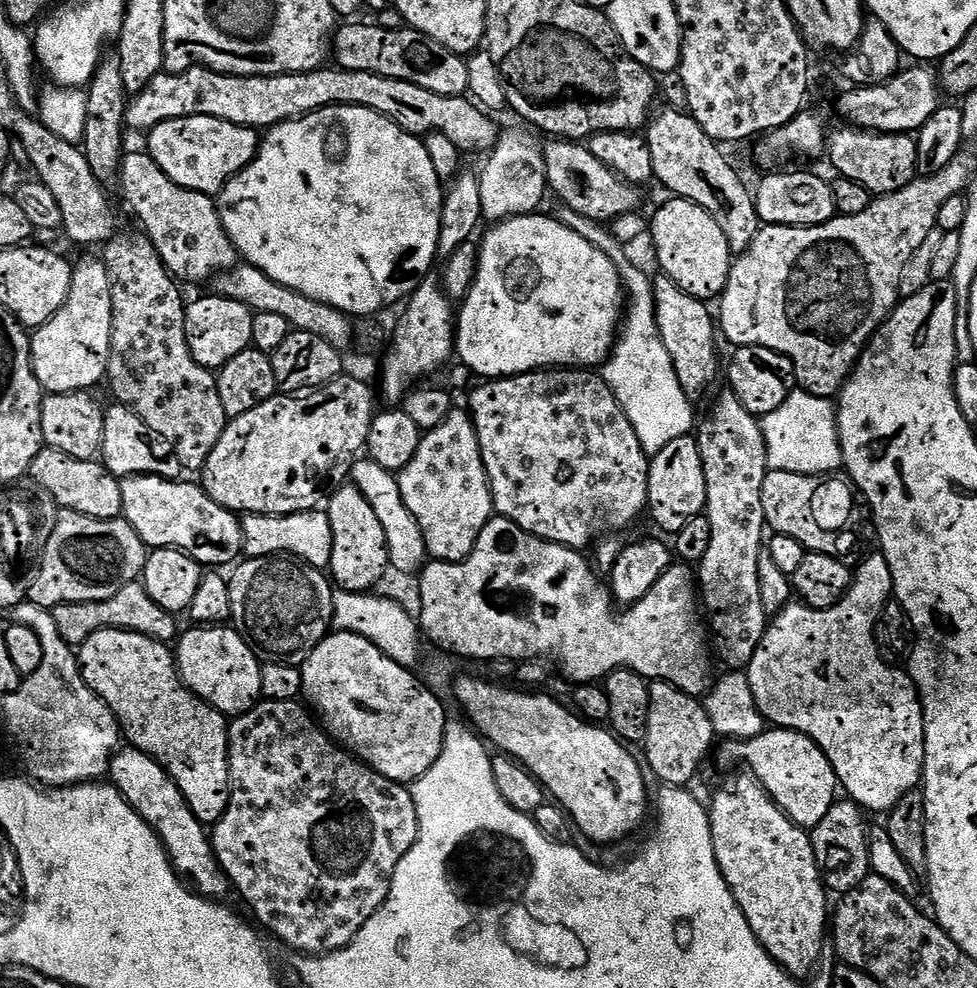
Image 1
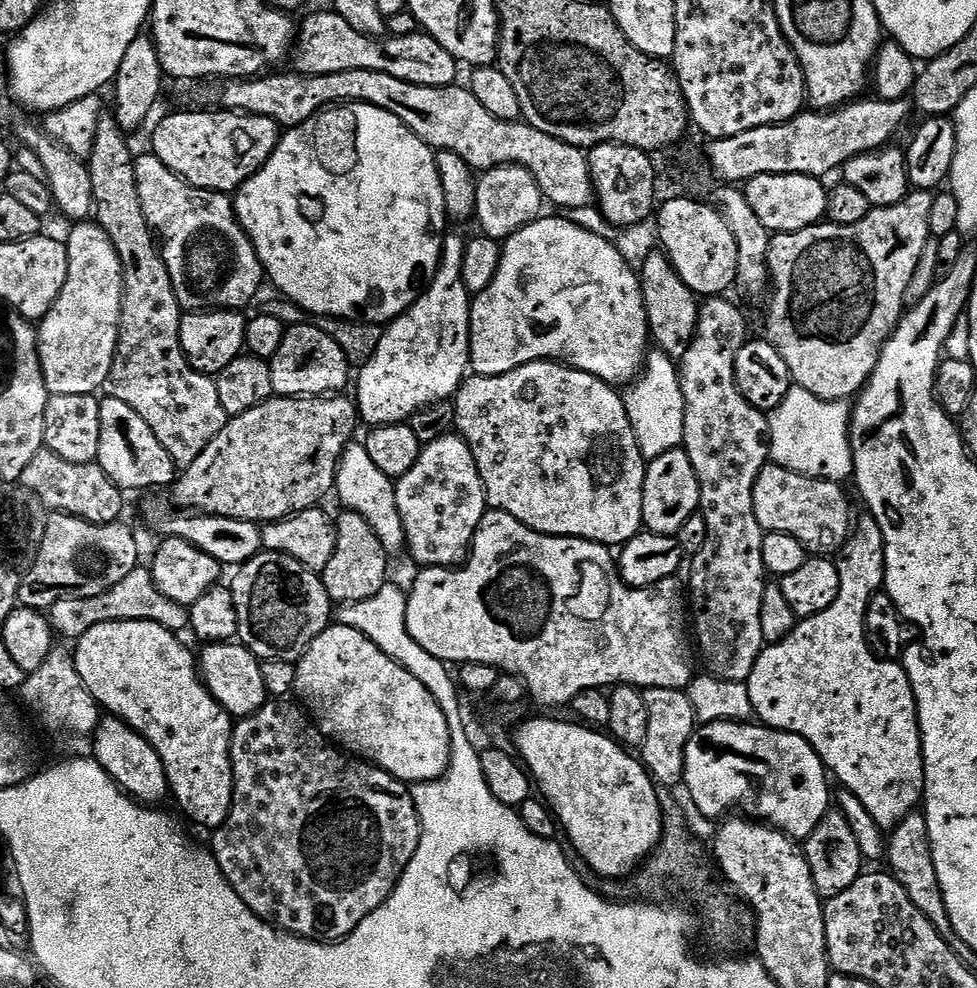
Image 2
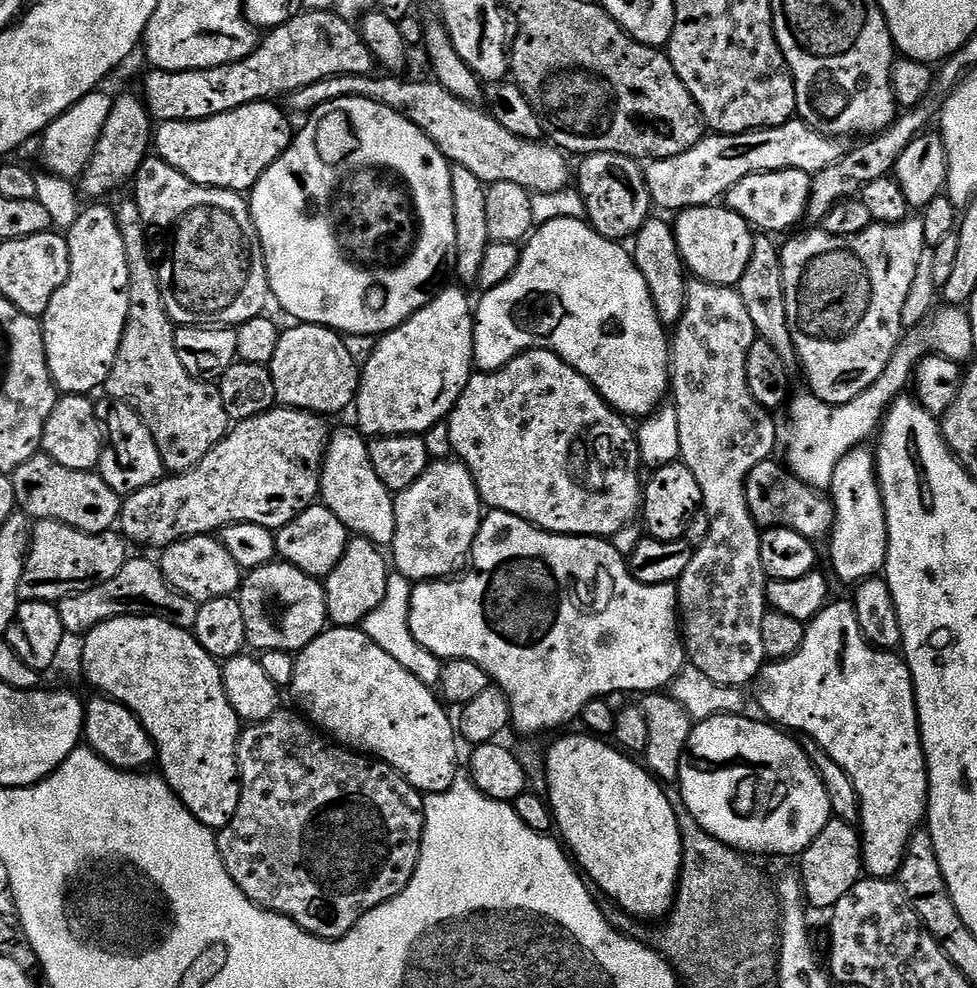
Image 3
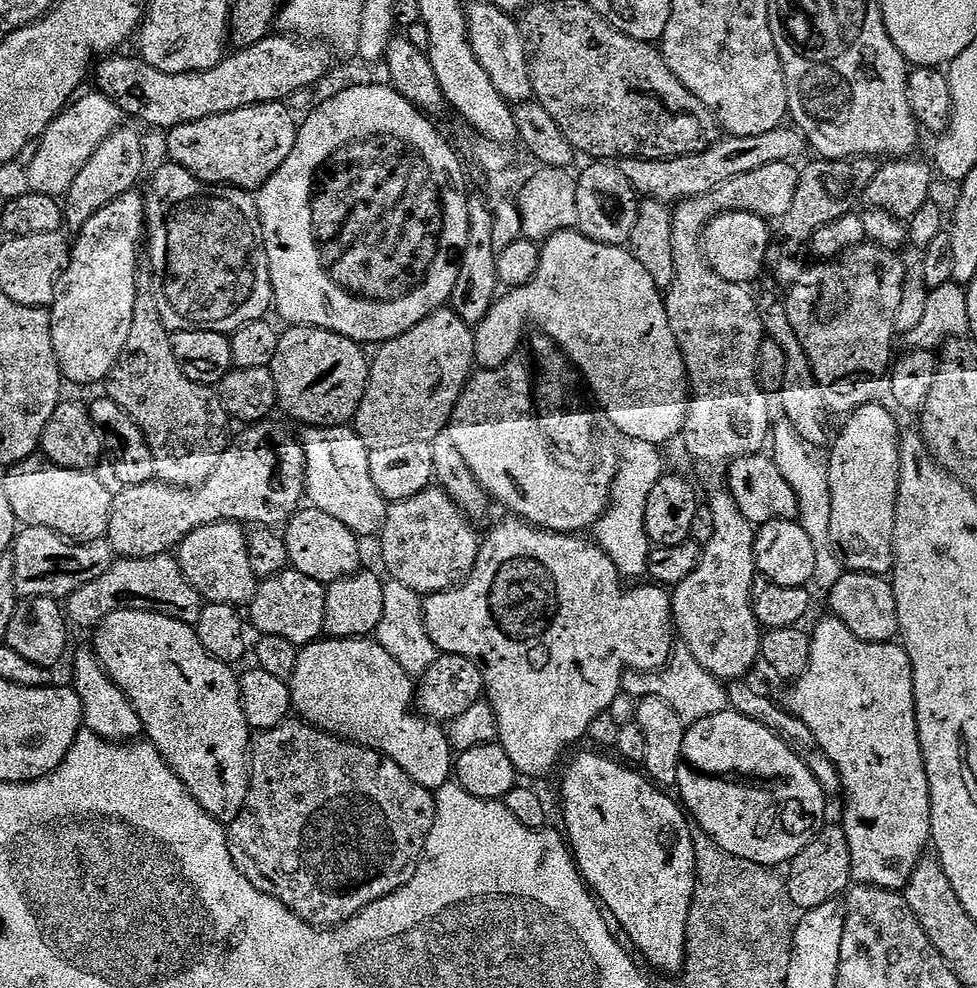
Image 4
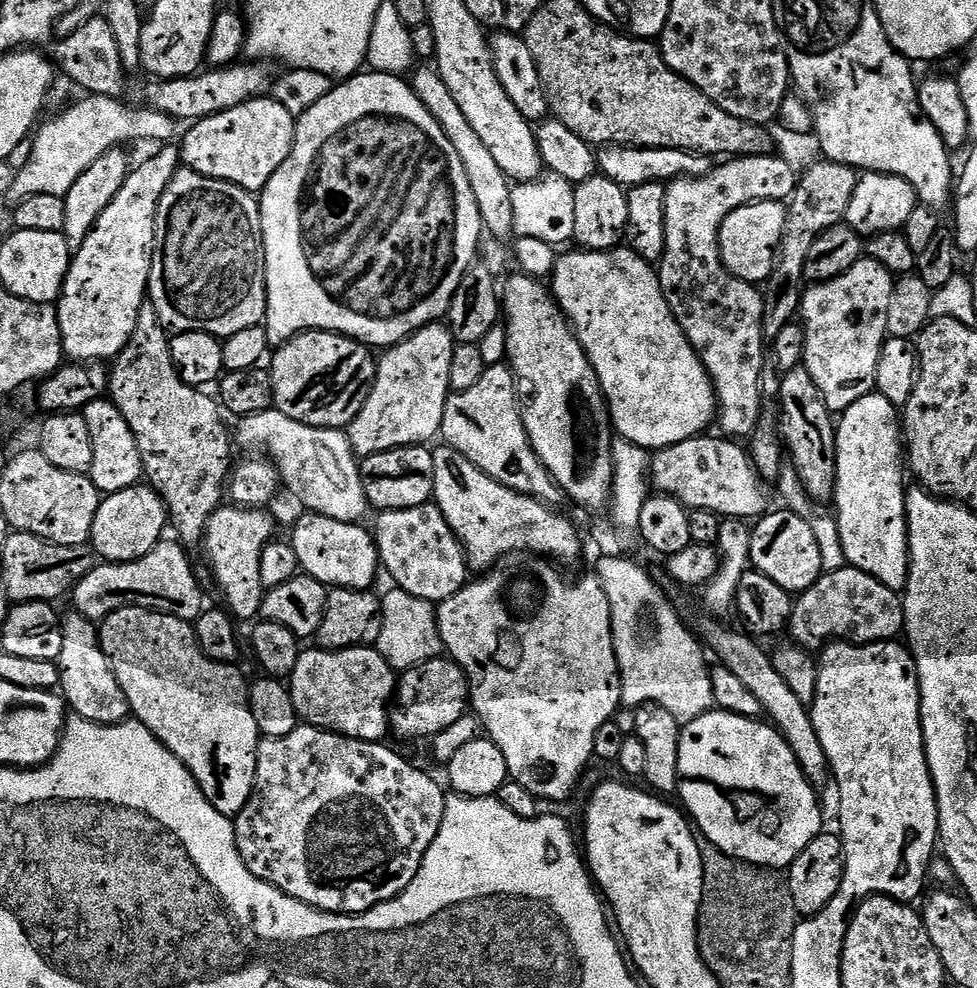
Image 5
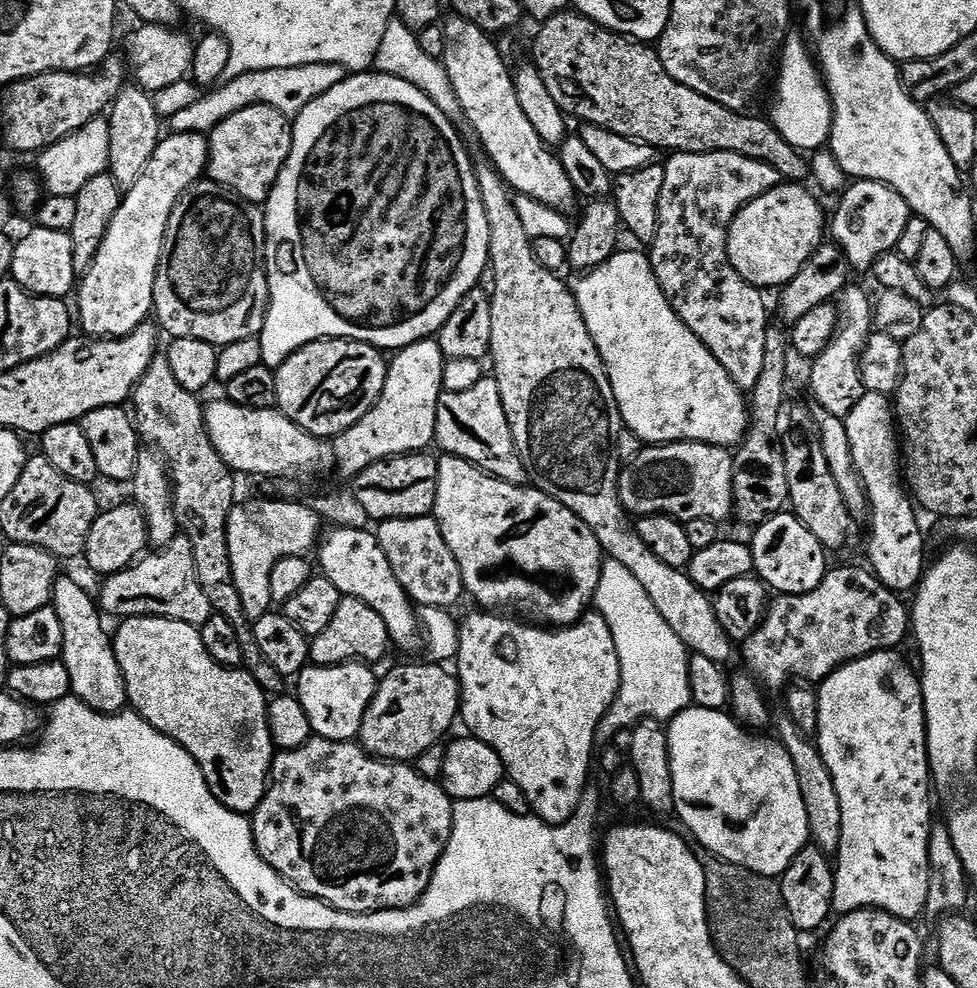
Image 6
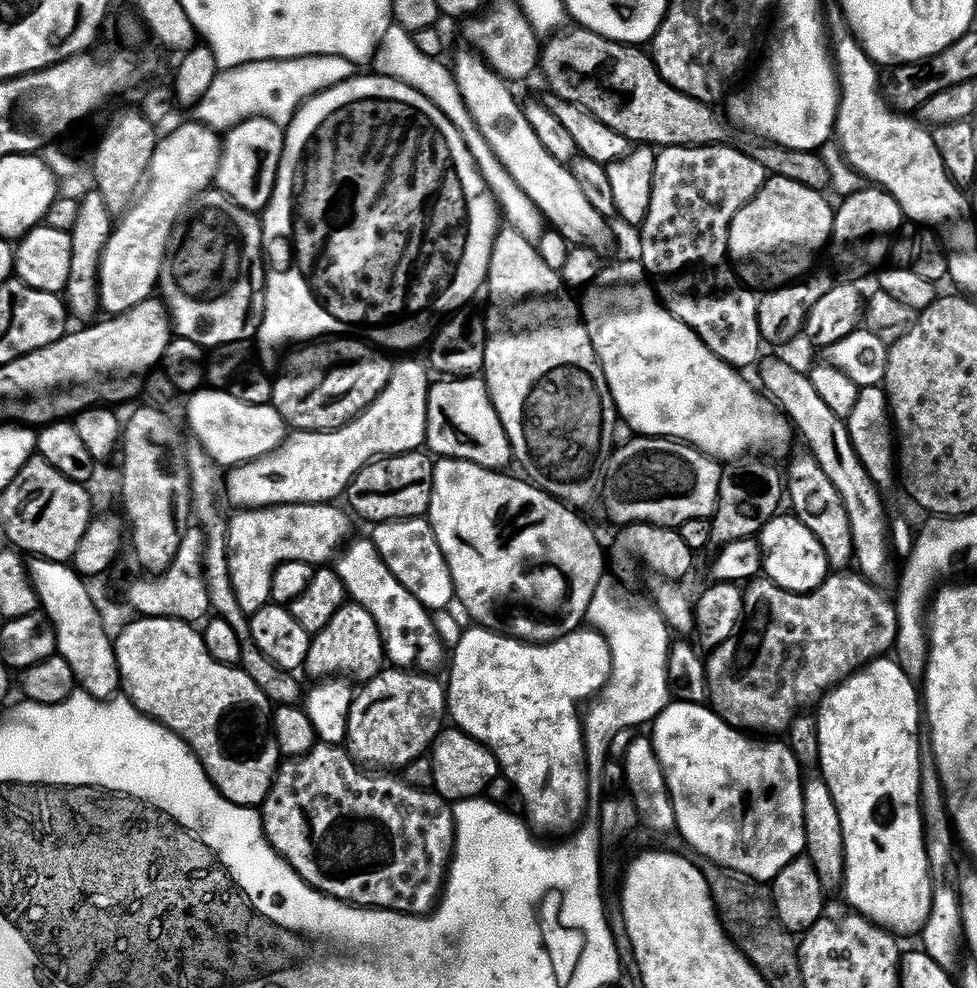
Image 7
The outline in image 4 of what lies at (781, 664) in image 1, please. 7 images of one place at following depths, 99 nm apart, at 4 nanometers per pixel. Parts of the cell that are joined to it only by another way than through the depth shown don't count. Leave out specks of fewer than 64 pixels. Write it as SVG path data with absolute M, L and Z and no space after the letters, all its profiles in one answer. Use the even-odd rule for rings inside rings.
M877 402L863 404L855 412L847 417L844 429L840 433L835 433L831 441L830 449L832 453L826 456L828 465L828 481L830 482L830 502L832 503L832 513L830 514L830 542L832 543L832 552L838 557L840 563L850 572L865 572L871 576L887 577L891 573L896 563L896 539L894 538L894 526L896 525L896 495L900 489L900 437L902 428L896 425L896 420L892 417L893 409L891 407L883 408ZM827 618L816 629L811 629L812 649L806 670L791 685L788 692L787 711L793 712L810 730L814 730L814 738L818 738L818 746L830 754L830 762L840 772L842 797L844 796L844 820L842 827L850 842L850 858L852 859L852 879L857 885L873 888L891 888L902 890L910 882L910 874L920 865L925 855L924 847L929 847L932 839L932 795L928 789L928 771L924 765L924 752L920 749L920 728L916 724L916 691L912 681L912 660L908 652L899 643L871 644L860 640L843 622L835 618Z

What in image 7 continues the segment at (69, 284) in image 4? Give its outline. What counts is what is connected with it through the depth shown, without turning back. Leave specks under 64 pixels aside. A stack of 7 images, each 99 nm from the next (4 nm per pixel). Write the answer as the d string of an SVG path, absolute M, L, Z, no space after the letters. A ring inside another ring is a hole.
M199 122L191 123L174 129L165 140L163 137L157 143L146 191L115 225L110 242L104 251L103 261L100 264L100 301L105 313L128 312L153 295L152 287L159 282L163 272L165 275L166 261L170 256L168 243L172 240L172 231L175 230L180 215L187 210L188 203L195 196L201 195L200 197L203 197L209 191L207 188L211 189L215 185L216 175L220 170L220 160L224 157L225 141L222 139L221 133L216 132L215 129L208 128L207 125Z

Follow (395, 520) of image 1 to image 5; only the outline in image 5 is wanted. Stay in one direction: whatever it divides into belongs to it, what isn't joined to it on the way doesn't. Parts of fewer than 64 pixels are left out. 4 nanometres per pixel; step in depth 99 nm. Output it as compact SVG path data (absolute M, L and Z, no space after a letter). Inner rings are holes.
M275 410L245 416L237 424L240 425L234 428L235 443L249 448L252 451L249 453L266 454L275 463L283 487L296 495L304 510L351 524L363 521L363 516L370 512L358 457L348 441L347 431L306 426Z

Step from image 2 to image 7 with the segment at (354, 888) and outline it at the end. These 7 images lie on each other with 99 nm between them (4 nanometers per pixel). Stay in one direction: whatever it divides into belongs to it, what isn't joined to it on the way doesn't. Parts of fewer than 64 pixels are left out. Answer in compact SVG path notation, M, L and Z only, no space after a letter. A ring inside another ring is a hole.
M320 742L309 756L281 763L262 815L273 848L311 888L358 908L426 916L437 907L450 876L456 847L453 805L435 791L420 792L392 776L369 774L343 747Z

